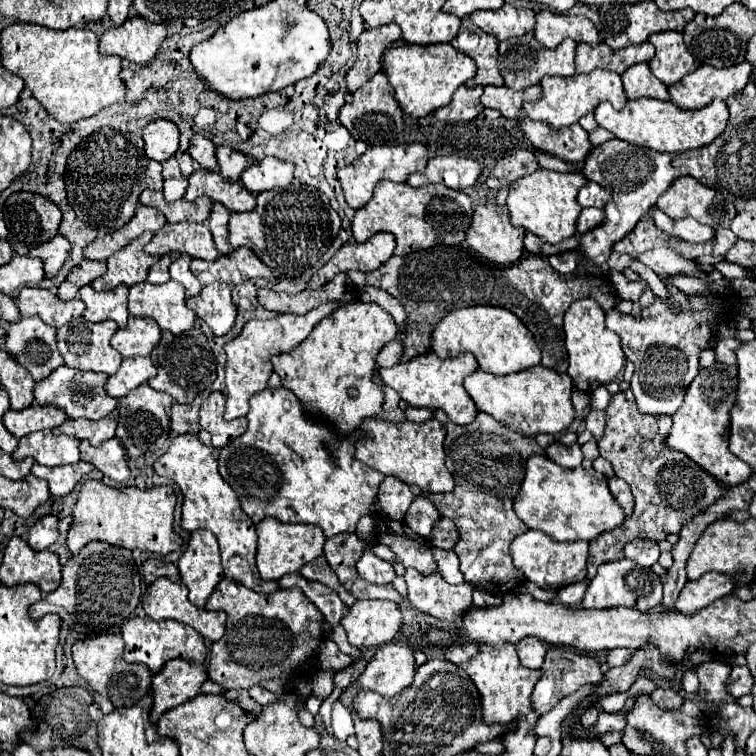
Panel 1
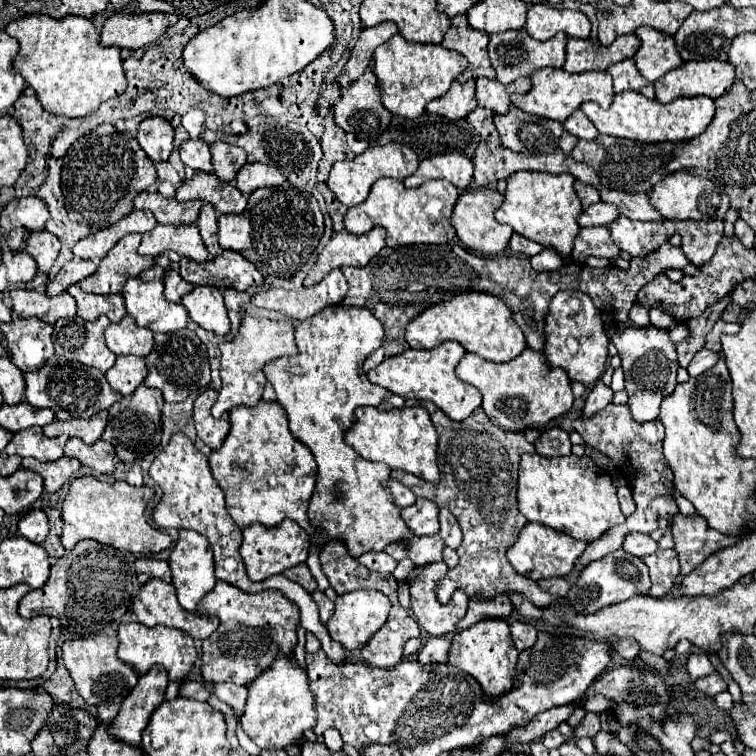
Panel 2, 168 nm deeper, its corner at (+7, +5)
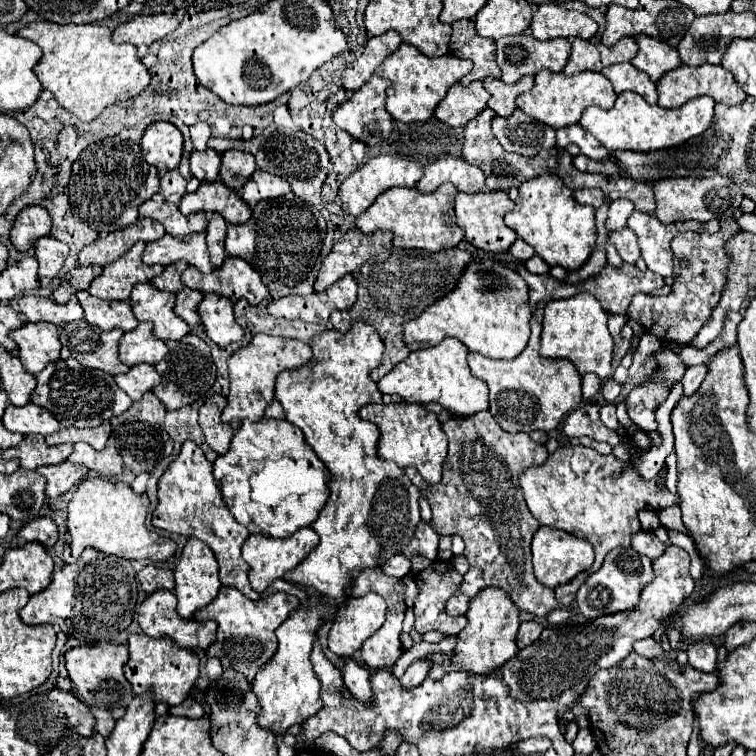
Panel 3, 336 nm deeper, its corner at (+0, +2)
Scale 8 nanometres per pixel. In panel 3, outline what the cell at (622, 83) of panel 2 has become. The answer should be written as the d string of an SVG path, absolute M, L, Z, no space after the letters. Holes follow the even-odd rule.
M630 62L606 66L602 70L602 74L610 80L616 94L620 94L624 90L632 90L632 92L638 92L648 104L656 104L656 100L658 100L656 84L644 72L634 68Z

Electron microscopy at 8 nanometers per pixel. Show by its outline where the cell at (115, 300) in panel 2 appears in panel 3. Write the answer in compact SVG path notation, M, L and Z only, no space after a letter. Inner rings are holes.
M78 292L76 294L80 306L84 308L86 320L94 326L100 326L102 330L114 330L120 328L124 332L134 330L138 326L138 320L132 314L132 308L128 302L116 302L116 300L100 300L94 298L88 292Z

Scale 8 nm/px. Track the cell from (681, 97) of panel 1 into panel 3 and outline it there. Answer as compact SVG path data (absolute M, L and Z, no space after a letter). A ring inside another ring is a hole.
M702 64L698 68L690 68L690 66L678 66L676 70L668 70L656 84L658 90L658 106L662 108L678 108L684 102L698 98L698 96L710 96L716 102L728 104L728 106L736 106L740 102L744 102L746 92L738 86L738 82L734 80L734 76L724 70L722 66L712 66L712 64Z

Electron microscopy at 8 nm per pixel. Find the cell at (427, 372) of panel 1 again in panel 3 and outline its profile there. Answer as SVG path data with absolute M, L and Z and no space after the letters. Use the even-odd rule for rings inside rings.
M444 338L438 346L410 352L410 356L398 362L380 382L378 390L382 394L398 394L406 402L438 402L450 414L472 416L474 412L488 410L488 386L474 378L466 362L468 348L456 338Z

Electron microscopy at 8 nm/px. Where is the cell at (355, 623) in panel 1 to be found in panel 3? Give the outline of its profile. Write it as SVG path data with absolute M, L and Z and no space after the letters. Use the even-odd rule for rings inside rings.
M378 594L350 598L332 622L328 632L328 648L338 656L354 656L362 642L370 638L386 618L386 602Z

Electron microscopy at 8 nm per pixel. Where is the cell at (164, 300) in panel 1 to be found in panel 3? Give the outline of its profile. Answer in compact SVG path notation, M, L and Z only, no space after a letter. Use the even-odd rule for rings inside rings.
M138 284L132 290L130 306L134 316L140 322L152 322L154 334L168 342L168 340L182 340L190 328L188 324L174 314L176 296L172 292L162 292L148 284Z

